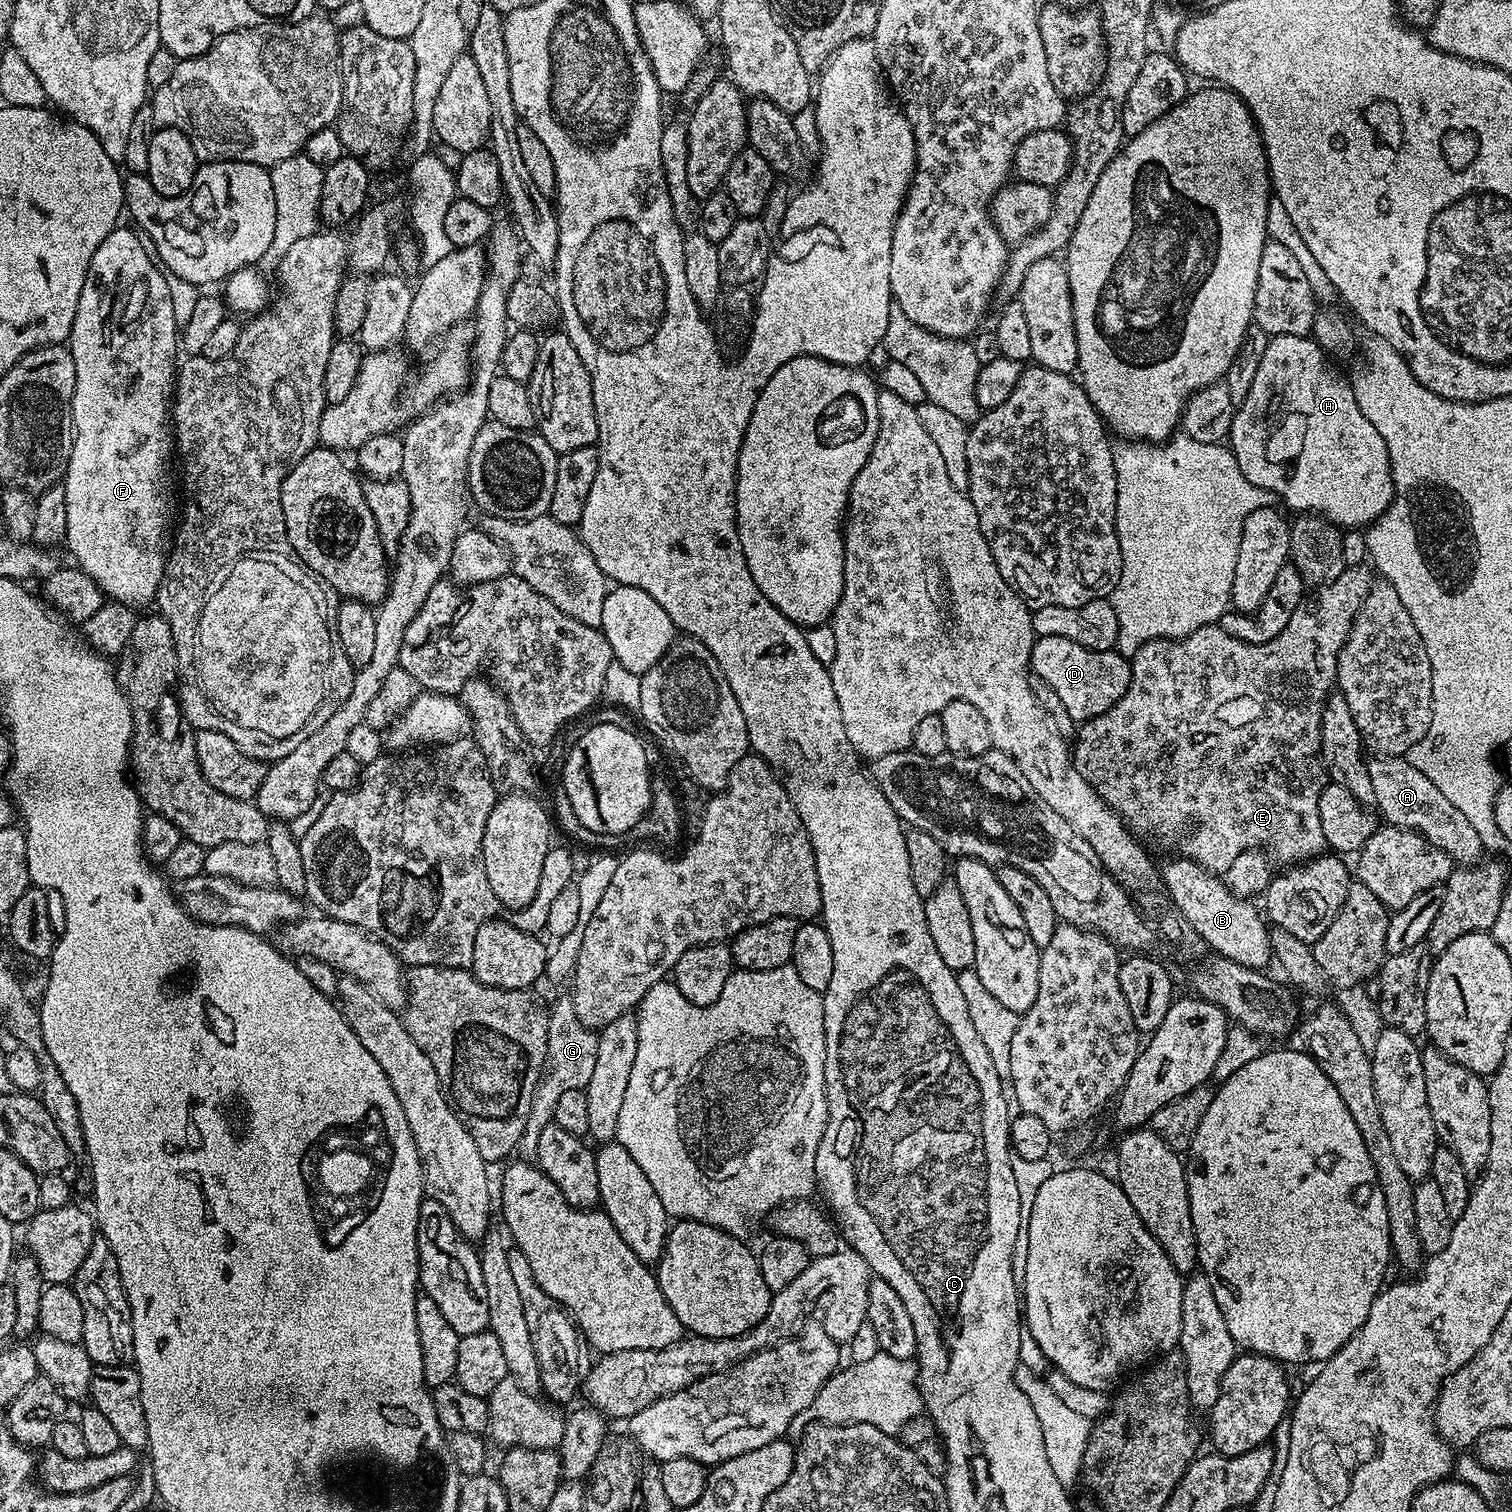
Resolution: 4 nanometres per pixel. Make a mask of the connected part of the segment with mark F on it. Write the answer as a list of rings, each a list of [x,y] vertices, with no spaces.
[[[124,226],[116,227],[102,242],[102,246],[98,246],[98,250],[94,250],[94,258],[90,258],[90,266],[86,270],[86,282],[82,286],[82,298],[78,298],[78,314],[74,314],[74,326],[72,327],[72,335],[70,337],[70,347],[72,350],[72,357],[74,358],[74,374],[76,375],[74,398],[72,399],[72,431],[74,435],[72,437],[72,453],[68,459],[68,470],[64,474],[62,483],[66,490],[66,545],[68,544],[69,550],[72,551],[73,558],[76,559],[73,561],[75,561],[82,571],[86,574],[90,574],[90,578],[94,578],[94,582],[98,582],[98,586],[103,590],[105,597],[107,597],[109,601],[117,604],[129,604],[130,607],[139,609],[141,607],[140,604],[151,605],[153,601],[155,601],[156,591],[164,577],[164,563],[168,561],[170,545],[174,539],[174,520],[172,524],[172,472],[168,469],[168,463],[170,463],[171,460],[174,460],[174,436],[170,431],[170,409],[174,399],[174,385],[176,383],[176,373],[178,371],[178,359],[176,360],[176,356],[178,357],[178,325],[174,318],[174,305],[170,302],[170,289],[166,286],[164,272],[158,267],[153,253],[146,247],[145,241],[141,239],[131,227],[129,228],[130,229],[124,228]]]

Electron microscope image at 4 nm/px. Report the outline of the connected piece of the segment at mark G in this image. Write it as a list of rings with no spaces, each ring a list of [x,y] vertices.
[[[564,994],[564,997],[556,1005],[551,1005],[548,1013],[548,1058],[540,1082],[536,1085],[530,1114],[526,1118],[526,1130],[522,1130],[518,1149],[521,1157],[535,1157],[538,1134],[542,1134],[542,1130],[547,1124],[553,1123],[552,1115],[554,1106],[558,1106],[558,1097],[566,1090],[584,1089],[590,1082],[597,1059],[597,1033],[591,1028],[582,1026],[582,1022],[578,1022],[578,1014],[574,1014],[574,1002],[571,995]]]

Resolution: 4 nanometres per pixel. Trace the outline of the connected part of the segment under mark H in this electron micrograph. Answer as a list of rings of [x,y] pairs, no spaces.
[[[1308,336],[1271,337],[1266,346],[1266,354],[1262,358],[1262,363],[1258,365],[1258,375],[1255,376],[1254,383],[1250,385],[1250,394],[1246,394],[1246,398],[1239,401],[1236,413],[1232,415],[1232,429],[1228,431],[1227,443],[1245,478],[1254,486],[1275,494],[1282,504],[1284,500],[1285,509],[1293,508],[1293,513],[1296,514],[1319,514],[1329,524],[1335,524],[1341,530],[1364,530],[1375,524],[1381,514],[1392,505],[1392,497],[1396,495],[1392,481],[1392,467],[1386,450],[1386,442],[1382,442],[1382,434],[1378,434],[1378,430],[1374,430],[1374,426],[1370,426],[1370,418],[1366,418],[1366,414],[1362,414],[1362,410],[1354,398],[1354,390],[1349,377],[1344,377],[1331,362],[1333,363],[1329,353]]]

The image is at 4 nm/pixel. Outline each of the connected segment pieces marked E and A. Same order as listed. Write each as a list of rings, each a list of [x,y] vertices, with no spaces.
[[[1367,563],[1345,567],[1344,572],[1334,578],[1334,582],[1319,585],[1313,591],[1316,592],[1313,596],[1312,593],[1305,595],[1298,610],[1294,610],[1286,630],[1282,630],[1278,638],[1270,638],[1270,642],[1247,644],[1226,634],[1219,623],[1202,626],[1194,630],[1194,634],[1183,636],[1181,640],[1148,640],[1130,658],[1132,677],[1126,694],[1122,694],[1122,698],[1118,698],[1118,702],[1114,702],[1110,710],[1079,725],[1070,748],[1078,774],[1082,774],[1086,782],[1090,782],[1090,786],[1120,816],[1133,836],[1153,836],[1162,847],[1169,848],[1172,854],[1185,860],[1193,860],[1207,872],[1223,874],[1233,864],[1234,858],[1238,858],[1238,854],[1251,848],[1267,850],[1277,861],[1280,859],[1284,866],[1312,860],[1321,855],[1326,848],[1322,822],[1318,819],[1318,798],[1326,783],[1326,769],[1320,759],[1322,710],[1337,687],[1338,654],[1350,634],[1356,611],[1362,606],[1366,594],[1370,594],[1373,583],[1374,572]]]
[[[1373,755],[1368,760],[1370,786],[1374,786],[1372,800],[1376,804],[1375,811],[1382,817],[1383,823],[1394,828],[1408,828],[1411,832],[1419,832],[1438,850],[1451,858],[1453,865],[1467,866],[1475,864],[1485,855],[1486,849],[1482,838],[1478,838],[1478,830],[1462,815],[1462,810],[1454,806],[1454,802],[1446,799],[1446,794],[1422,774],[1402,756]]]

